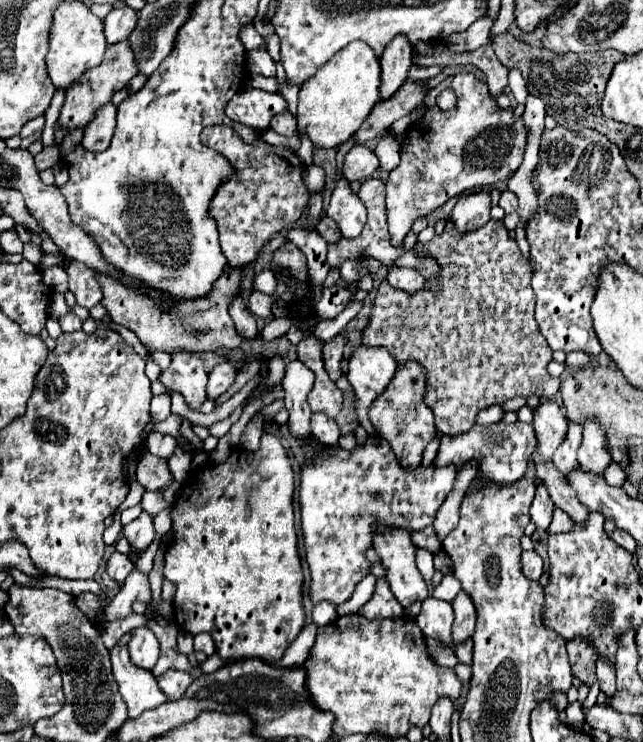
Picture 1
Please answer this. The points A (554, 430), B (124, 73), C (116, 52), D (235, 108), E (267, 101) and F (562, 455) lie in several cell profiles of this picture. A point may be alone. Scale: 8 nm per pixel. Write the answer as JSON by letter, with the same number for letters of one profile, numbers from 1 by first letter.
{"A":1,"B":2,"C":2,"D":3,"E":3,"F":4}

